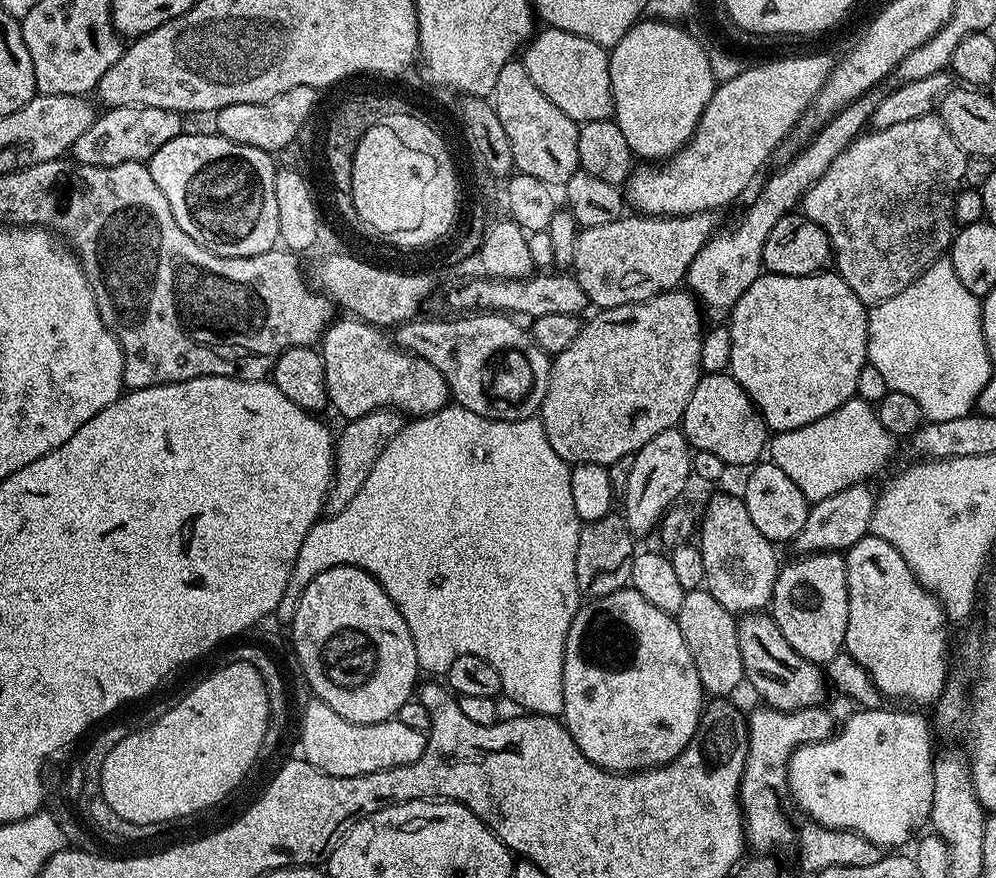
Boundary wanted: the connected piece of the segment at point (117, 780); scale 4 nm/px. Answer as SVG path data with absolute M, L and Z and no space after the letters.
M228 662L225 668L220 668L217 672L212 672L205 678L201 684L196 684L184 697L181 698L180 704L173 706L169 712L164 712L149 728L144 728L141 732L136 730L129 731L126 738L122 738L122 742L118 742L118 746L114 746L114 750L110 750L110 754L106 758L106 762L102 766L102 778L100 779L100 796L110 806L110 810L114 810L114 814L118 814L118 818L122 818L131 824L151 824L159 826L167 820L180 820L183 816L192 816L196 812L196 808L208 808L212 804L212 800L216 800L220 796L220 792L232 792L244 780L244 775L252 768L255 760L261 759L260 747L262 746L262 738L266 734L266 726L268 725L268 695L266 694L266 686L264 679L258 674L258 670L254 670L254 666L242 664L239 662Z

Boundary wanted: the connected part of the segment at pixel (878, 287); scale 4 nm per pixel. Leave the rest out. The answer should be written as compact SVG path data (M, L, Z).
M933 114L922 118L910 118L910 122L898 122L896 126L865 131L853 144L846 146L846 150L842 150L842 154L838 154L838 158L830 162L830 170L826 170L826 174L822 174L818 182L814 182L814 186L806 193L802 201L802 214L810 218L810 222L822 226L832 246L835 271L844 279L846 286L850 286L850 290L858 294L863 304L866 306L881 304L886 302L886 298L894 298L894 294L902 294L902 290L906 290L910 282L917 280L933 262L941 259L949 251L954 239L954 229L957 227L954 214L956 196L962 190L963 184L960 183L968 172L968 163L970 163L968 153L961 150L954 138L950 138L950 130L946 130L939 115Z

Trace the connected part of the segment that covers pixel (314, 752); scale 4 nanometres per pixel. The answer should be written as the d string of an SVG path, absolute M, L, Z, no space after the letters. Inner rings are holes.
M312 698L300 720L300 748L303 759L331 776L370 774L418 762L422 758L427 735L410 726L402 726L395 718L377 724L355 724L342 714L334 714L326 702Z

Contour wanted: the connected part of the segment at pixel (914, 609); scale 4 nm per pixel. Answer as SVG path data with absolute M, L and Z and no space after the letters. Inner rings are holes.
M874 535L863 536L850 546L844 556L846 562L846 586L848 587L848 621L844 651L854 658L868 672L872 685L881 697L892 700L909 700L909 705L935 705L944 684L949 678L948 627L950 621L940 605L935 592L927 592L918 578L906 566L906 558L898 554L890 542Z

